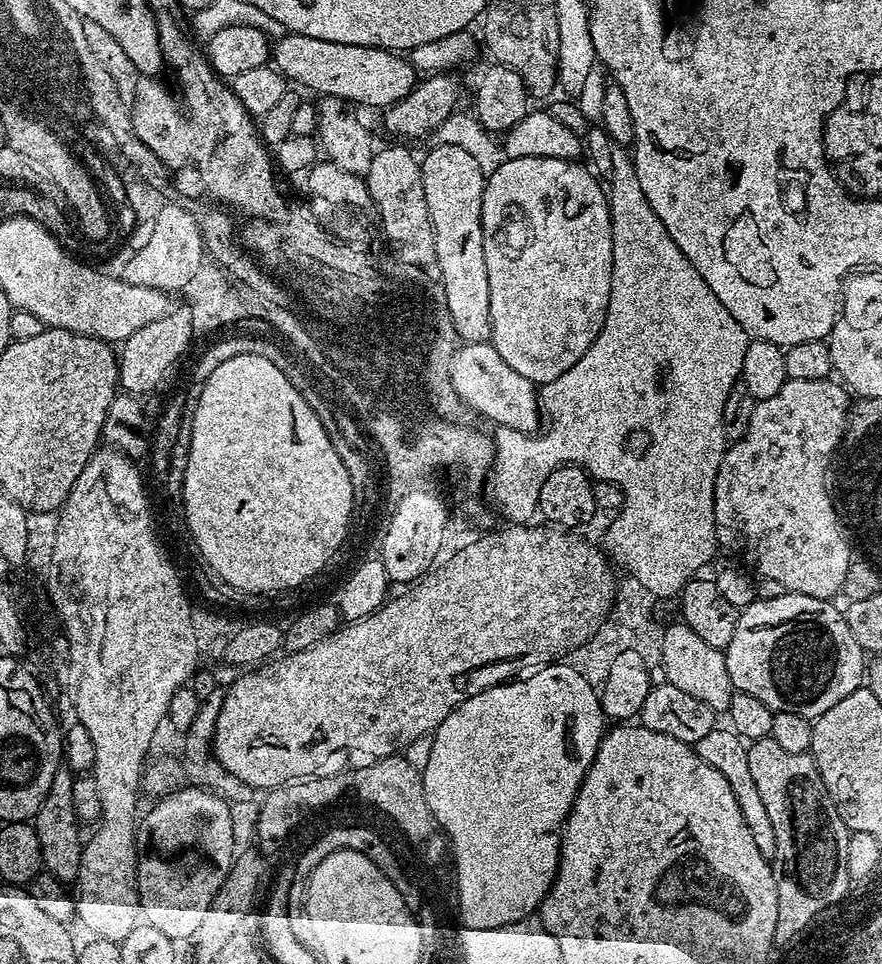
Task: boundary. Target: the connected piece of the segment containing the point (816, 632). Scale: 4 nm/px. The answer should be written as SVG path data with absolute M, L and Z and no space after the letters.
M784 591L778 598L766 598L765 600L756 598L753 601L753 604L743 605L740 608L738 626L734 626L734 638L730 638L728 647L723 649L726 671L730 674L730 682L735 691L750 694L753 698L758 698L758 702L766 702L766 706L770 706L772 712L789 712L815 718L826 714L826 710L830 710L830 706L842 702L842 698L846 698L846 694L854 694L854 690L858 690L865 683L866 653L854 638L854 634L850 634L850 626L844 621L843 611L839 607L836 609L832 600L819 600L810 598L806 594Z

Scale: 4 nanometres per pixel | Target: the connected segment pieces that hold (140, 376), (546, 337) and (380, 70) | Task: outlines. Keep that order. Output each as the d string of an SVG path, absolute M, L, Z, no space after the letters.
M181 306L168 312L165 317L149 322L141 329L135 330L118 348L118 363L120 365L119 387L127 395L144 398L147 392L152 392L164 380L164 375L180 360L180 355L188 348L188 343L194 337L194 323L187 307Z
M562 158L505 159L498 166L498 170L494 170L494 174L490 174L484 181L484 193L482 194L482 250L486 260L486 283L488 284L488 305L490 306L490 326L492 327L490 343L494 346L494 350L498 352L499 357L502 358L502 362L506 362L506 366L510 366L510 370L514 370L517 374L522 374L522 378L526 378L531 384L539 386L546 382L554 382L554 378L559 378L561 374L566 374L566 370L570 370L570 366L574 366L574 362L578 362L578 358L582 358L582 354L586 354L586 350L590 350L594 338L598 338L598 334L606 322L606 310L610 302L610 282L612 281L612 271L614 270L614 242L612 241L612 210L608 206L605 185L597 177L593 176L591 168L576 160L563 160Z
M288 32L280 41L275 41L270 52L271 63L283 74L285 80L293 85L301 84L317 97L333 96L347 101L349 105L365 104L368 108L383 110L391 104L396 104L418 83L418 73L412 66L411 59L405 58L399 52L390 52L387 48L367 48L354 46L346 42L326 42L322 38L310 38L297 32Z

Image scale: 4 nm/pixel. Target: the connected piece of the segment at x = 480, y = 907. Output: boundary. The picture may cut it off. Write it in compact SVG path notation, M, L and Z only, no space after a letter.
M564 664L550 665L525 675L523 678L513 678L505 683L496 684L492 688L482 690L466 702L462 702L446 718L436 731L432 733L433 745L430 751L430 760L423 770L425 798L433 812L433 817L447 837L450 845L451 859L456 859L454 867L454 887L458 905L458 920L464 928L474 930L490 930L511 924L519 924L529 919L528 915L539 909L540 903L546 898L550 886L556 877L556 870L560 865L560 833L564 831L564 820L567 818L572 803L584 775L588 772L598 752L601 738L606 731L606 717L604 707L600 704L600 693L590 688L589 683L569 670Z

